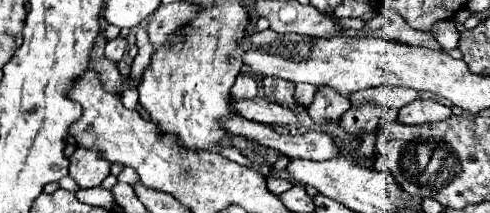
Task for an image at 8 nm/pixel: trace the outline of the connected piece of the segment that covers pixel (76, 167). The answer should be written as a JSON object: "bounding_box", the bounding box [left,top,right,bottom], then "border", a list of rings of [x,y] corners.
{"bounding_box":[69,146,109,188],"border":[[[79,146],[69,158],[69,176],[79,184],[79,188],[101,186],[109,176],[109,162],[99,154],[97,148]]]}

